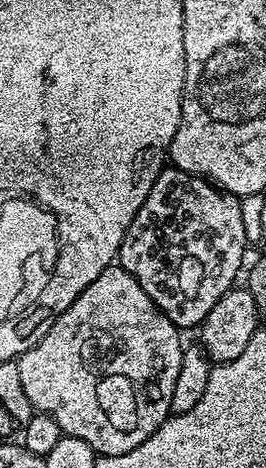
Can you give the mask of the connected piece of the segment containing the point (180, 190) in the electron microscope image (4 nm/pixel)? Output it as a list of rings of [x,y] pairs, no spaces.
[[[168,165],[161,170],[160,176],[154,181],[154,185],[150,189],[146,201],[142,201],[142,209],[138,209],[134,221],[130,221],[130,229],[126,229],[126,237],[122,237],[122,245],[118,256],[119,266],[124,267],[126,273],[130,273],[130,277],[134,277],[134,281],[138,281],[138,285],[142,285],[142,289],[146,289],[146,297],[150,297],[150,301],[154,301],[154,305],[158,305],[158,309],[162,313],[166,313],[166,317],[170,317],[174,326],[181,329],[187,329],[187,327],[199,328],[203,324],[204,318],[210,313],[210,309],[214,309],[214,305],[218,305],[218,301],[222,301],[225,293],[237,286],[236,274],[239,273],[240,266],[242,266],[241,271],[245,266],[244,250],[250,247],[246,228],[242,221],[240,204],[241,200],[239,198],[229,197],[221,188],[213,185],[209,180],[202,179],[198,175],[191,175],[185,171],[179,171],[177,167]]]

